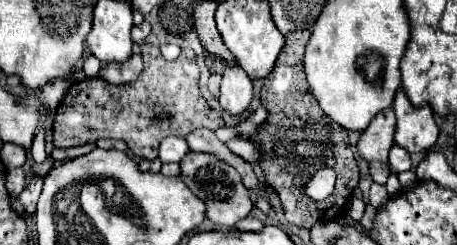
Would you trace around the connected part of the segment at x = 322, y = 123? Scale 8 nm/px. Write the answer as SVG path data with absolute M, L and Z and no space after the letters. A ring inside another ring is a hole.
M293 31L285 37L285 47L277 57L275 69L269 73L261 89L261 103L267 107L269 119L253 139L265 151L259 167L265 173L267 185L279 193L287 221L307 229L317 221L333 221L341 217L345 211L343 207L349 203L349 197L359 183L359 167L351 151L347 131L327 119L317 99L309 91L303 69L303 53L309 37L309 31ZM323 167L331 167L337 173L335 191L325 201L311 201L305 193L301 193L301 189L313 177L313 173Z

